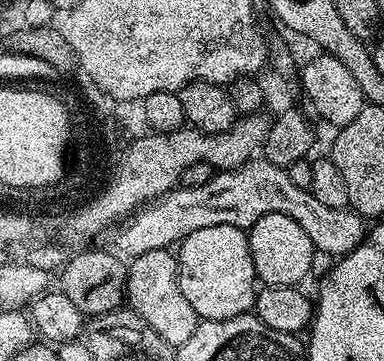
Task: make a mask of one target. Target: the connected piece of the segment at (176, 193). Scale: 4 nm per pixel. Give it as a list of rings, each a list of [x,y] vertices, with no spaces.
[[[253,157],[232,171],[216,171],[212,179],[206,181],[206,185],[177,186],[165,195],[159,195],[153,203],[145,203],[139,211],[132,212],[127,221],[115,228],[116,236],[113,237],[111,246],[121,256],[135,257],[150,253],[150,249],[171,248],[190,233],[206,229],[210,225],[225,223],[250,229],[258,221],[258,217],[266,213],[282,213],[298,221],[298,225],[306,229],[306,237],[310,237],[313,248],[319,254],[321,251],[324,255],[332,255],[331,257],[350,253],[366,234],[365,220],[355,211],[348,207],[330,209],[330,205],[322,205],[322,201],[318,201],[311,190],[298,189],[298,185],[290,181],[285,168],[271,163],[269,159]]]

